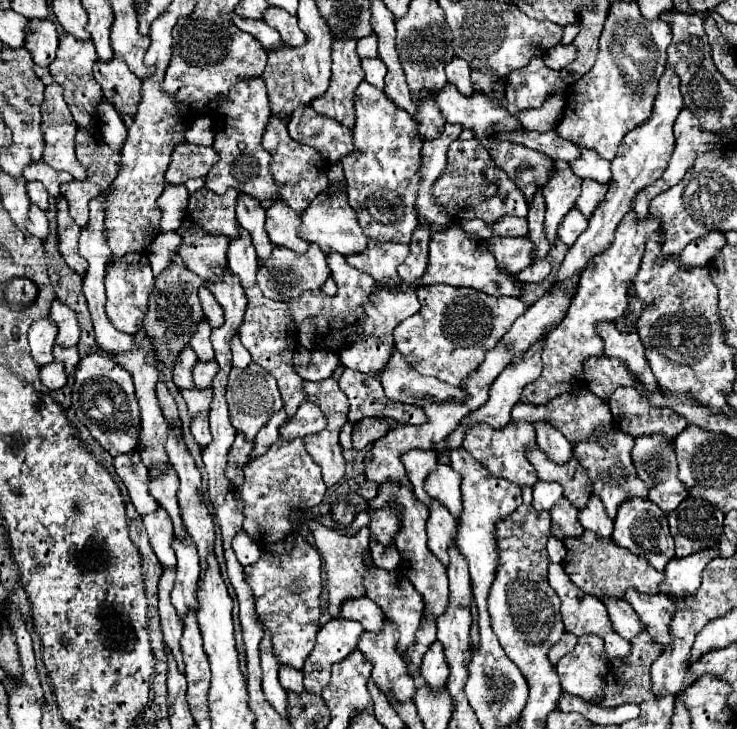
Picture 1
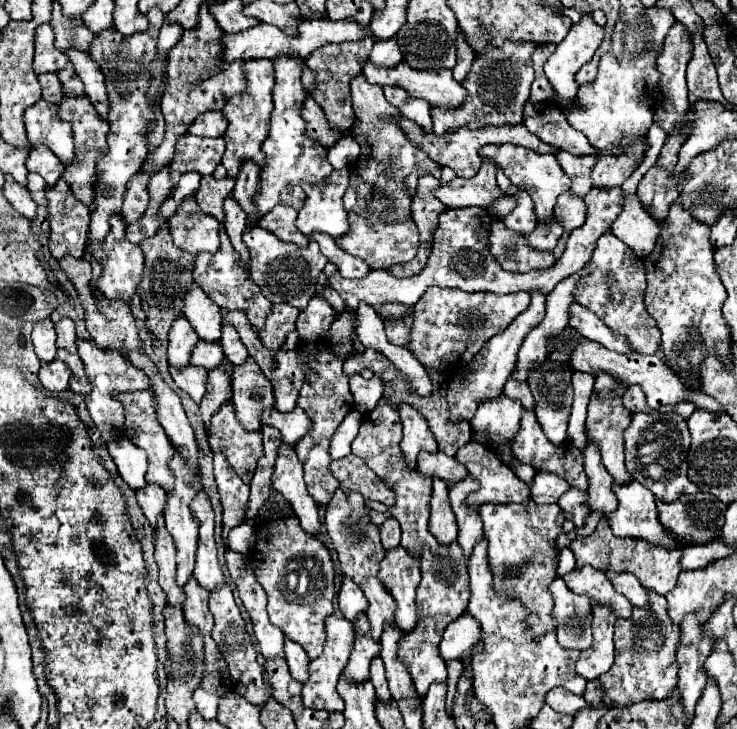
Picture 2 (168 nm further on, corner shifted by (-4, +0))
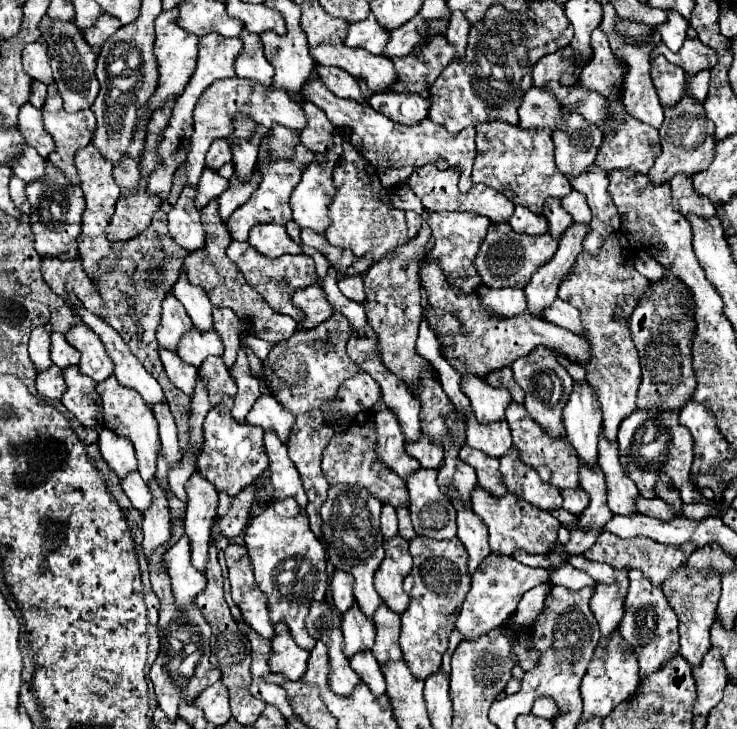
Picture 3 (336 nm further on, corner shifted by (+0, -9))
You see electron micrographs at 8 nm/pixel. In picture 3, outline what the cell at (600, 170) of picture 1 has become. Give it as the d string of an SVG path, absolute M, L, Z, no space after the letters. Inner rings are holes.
M533 86L527 94L525 100L519 108L519 126L523 130L535 130L535 128L549 128L551 132L555 130L565 130L567 124L561 116L561 108L555 102L553 94L549 90Z

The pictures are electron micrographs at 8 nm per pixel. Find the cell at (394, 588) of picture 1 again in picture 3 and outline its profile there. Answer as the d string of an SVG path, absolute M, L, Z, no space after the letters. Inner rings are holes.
M401 536L385 540L385 558L377 570L377 592L395 614L403 614L409 606L409 594L403 590L403 580L411 568L413 560L409 554L409 544L401 540Z

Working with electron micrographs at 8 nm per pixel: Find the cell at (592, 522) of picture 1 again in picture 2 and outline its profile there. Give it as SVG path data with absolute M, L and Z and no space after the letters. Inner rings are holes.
M587 443L583 449L585 473L589 475L589 509L603 511L609 517L617 509L617 497L613 493L613 477L605 471L601 463L601 453L597 451L597 443Z

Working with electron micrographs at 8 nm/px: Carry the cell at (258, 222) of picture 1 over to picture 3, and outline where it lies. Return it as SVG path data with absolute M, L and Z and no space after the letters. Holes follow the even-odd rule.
M257 136L257 140L253 140L253 144L249 144L249 140L245 140L245 144L237 144L237 148L233 148L233 166L235 166L235 174L241 182L249 182L253 176L259 140L261 140L261 136Z

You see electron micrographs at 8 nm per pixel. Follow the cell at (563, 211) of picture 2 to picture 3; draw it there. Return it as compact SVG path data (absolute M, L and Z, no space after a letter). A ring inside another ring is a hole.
M571 190L569 196L565 196L565 200L561 200L561 206L571 214L573 222L577 222L577 224L589 224L589 220L591 220L589 206L585 204L585 198L581 198L579 192Z

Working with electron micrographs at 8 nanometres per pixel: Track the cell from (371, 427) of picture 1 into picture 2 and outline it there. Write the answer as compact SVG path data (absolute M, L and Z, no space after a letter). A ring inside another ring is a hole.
M381 403L363 417L359 435L353 441L351 449L353 449L353 455L361 457L397 493L395 507L391 509L391 517L395 517L401 525L401 531L403 531L401 545L411 555L419 557L423 545L429 545L431 549L437 549L437 545L439 545L437 539L429 533L429 525L427 525L429 523L431 479L425 479L425 475L421 475L419 471L409 471L409 467L405 467L405 459L401 455L399 443L401 443L401 419L397 415L397 409L389 403Z

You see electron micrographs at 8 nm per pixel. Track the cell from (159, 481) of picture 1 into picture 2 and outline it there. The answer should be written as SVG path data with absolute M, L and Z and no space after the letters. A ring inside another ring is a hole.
M149 389L145 391L129 391L129 395L113 395L113 399L121 399L121 405L125 407L125 435L147 453L149 469L145 479L149 483L161 485L165 491L173 489L173 473L169 471L169 459L173 457L173 445L169 443L165 431L161 431L161 425L157 421L155 409L153 409L153 393Z

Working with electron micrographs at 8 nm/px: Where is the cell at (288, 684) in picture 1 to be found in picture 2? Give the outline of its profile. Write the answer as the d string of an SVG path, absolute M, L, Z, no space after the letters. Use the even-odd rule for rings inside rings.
M285 639L285 659L289 663L289 671L291 671L293 679L297 679L299 683L305 683L305 679L309 679L309 675L307 675L309 657L307 657L305 649L301 649L299 643Z

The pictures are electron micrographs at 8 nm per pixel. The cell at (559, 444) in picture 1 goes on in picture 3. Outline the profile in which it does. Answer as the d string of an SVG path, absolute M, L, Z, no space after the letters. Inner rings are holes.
M537 348L537 352L531 352L529 356L515 360L511 364L515 382L523 388L525 396L525 408L529 416L553 438L561 438L565 432L561 432L561 416L563 408L569 402L569 392L573 392L573 378L569 372L557 362L555 356L549 356L545 348Z

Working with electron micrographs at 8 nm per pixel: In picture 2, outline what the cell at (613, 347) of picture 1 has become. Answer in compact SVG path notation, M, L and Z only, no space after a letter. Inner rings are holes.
M573 303L573 307L569 307L569 327L579 331L583 337L601 343L607 349L613 349L617 353L631 353L625 337L615 337L613 331L609 331L609 327L593 311L581 307L579 303Z

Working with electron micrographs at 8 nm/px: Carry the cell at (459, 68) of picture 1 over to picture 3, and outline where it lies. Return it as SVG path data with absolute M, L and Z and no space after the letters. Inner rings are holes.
M455 12L451 16L449 28L445 32L447 42L455 48L455 58L461 60L465 56L465 46L467 46L467 34L469 34L469 22L465 20L465 16L461 16L461 12Z

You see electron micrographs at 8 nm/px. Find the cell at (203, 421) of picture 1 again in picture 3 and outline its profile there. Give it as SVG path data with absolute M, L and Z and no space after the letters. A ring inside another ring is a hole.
M213 356L209 360L205 360L205 364L199 366L199 376L201 380L207 384L207 392L209 392L209 402L221 404L221 400L225 396L235 396L237 386L233 384L229 370L225 368L225 364L221 364L221 356Z

